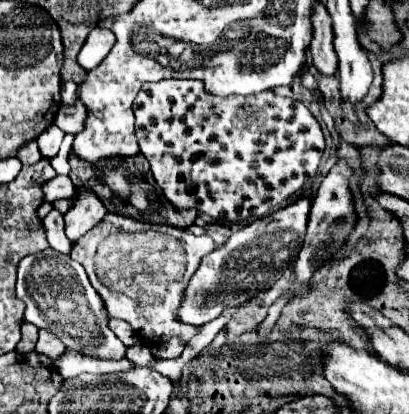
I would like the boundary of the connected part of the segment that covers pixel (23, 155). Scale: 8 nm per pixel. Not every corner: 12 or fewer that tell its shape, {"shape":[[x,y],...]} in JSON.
{"shape":[[29,141],[17,151],[23,165],[33,165],[41,159],[37,141]]}

